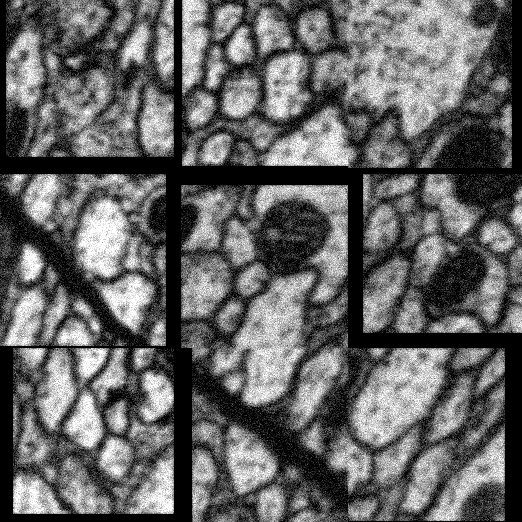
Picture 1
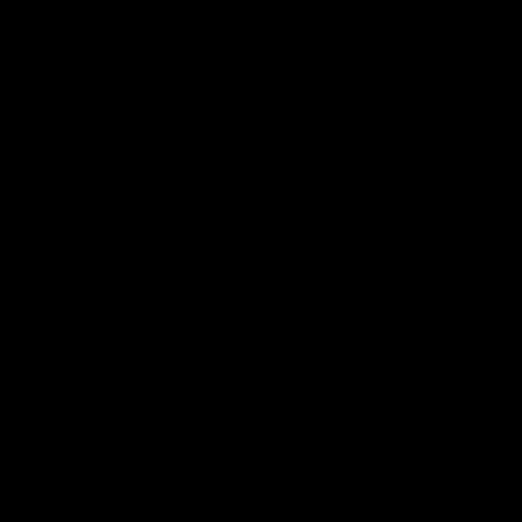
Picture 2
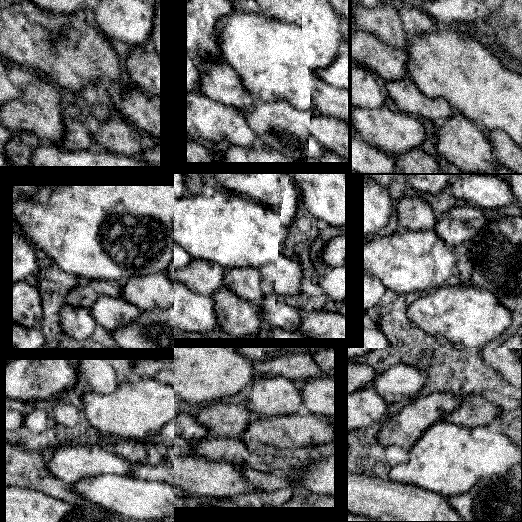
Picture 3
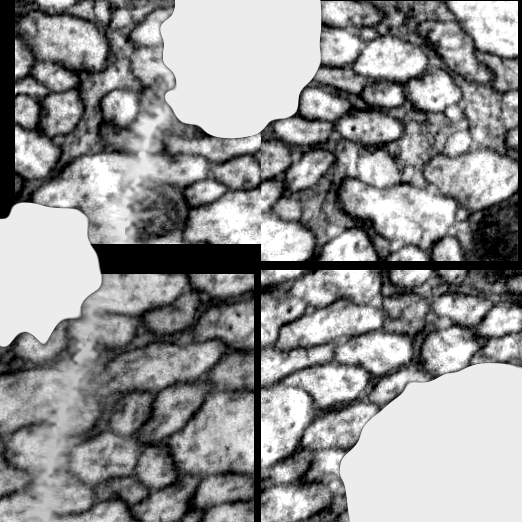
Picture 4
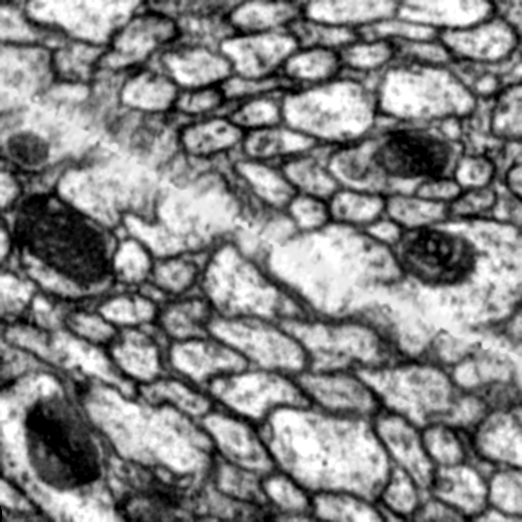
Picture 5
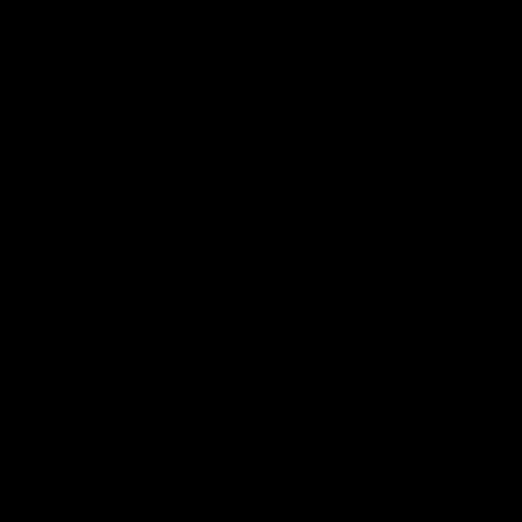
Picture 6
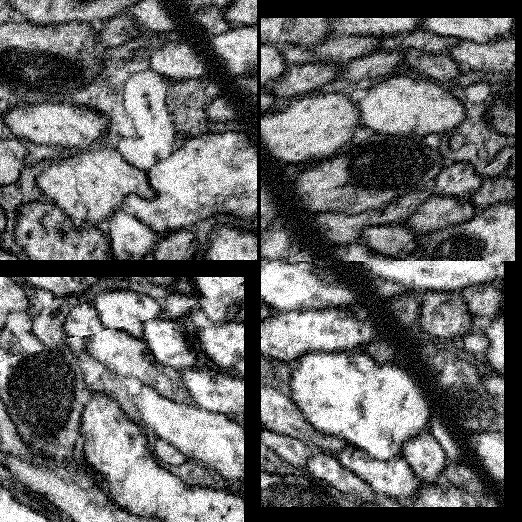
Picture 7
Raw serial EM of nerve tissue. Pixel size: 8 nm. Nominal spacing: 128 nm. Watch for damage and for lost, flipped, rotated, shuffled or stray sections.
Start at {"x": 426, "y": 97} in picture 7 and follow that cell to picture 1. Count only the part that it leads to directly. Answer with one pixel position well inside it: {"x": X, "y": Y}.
{"x": 101, "y": 243}

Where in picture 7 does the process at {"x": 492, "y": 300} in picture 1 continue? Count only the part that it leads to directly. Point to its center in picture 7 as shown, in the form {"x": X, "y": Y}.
{"x": 429, "y": 463}

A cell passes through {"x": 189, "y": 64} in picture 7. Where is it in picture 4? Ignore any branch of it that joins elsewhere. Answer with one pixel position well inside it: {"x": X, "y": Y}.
{"x": 433, "y": 92}

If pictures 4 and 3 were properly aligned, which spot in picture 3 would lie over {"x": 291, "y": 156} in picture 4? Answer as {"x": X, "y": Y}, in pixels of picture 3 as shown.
{"x": 251, "y": 320}

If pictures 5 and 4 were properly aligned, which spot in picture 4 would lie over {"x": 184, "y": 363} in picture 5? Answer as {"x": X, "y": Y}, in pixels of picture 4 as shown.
{"x": 378, "y": 362}

